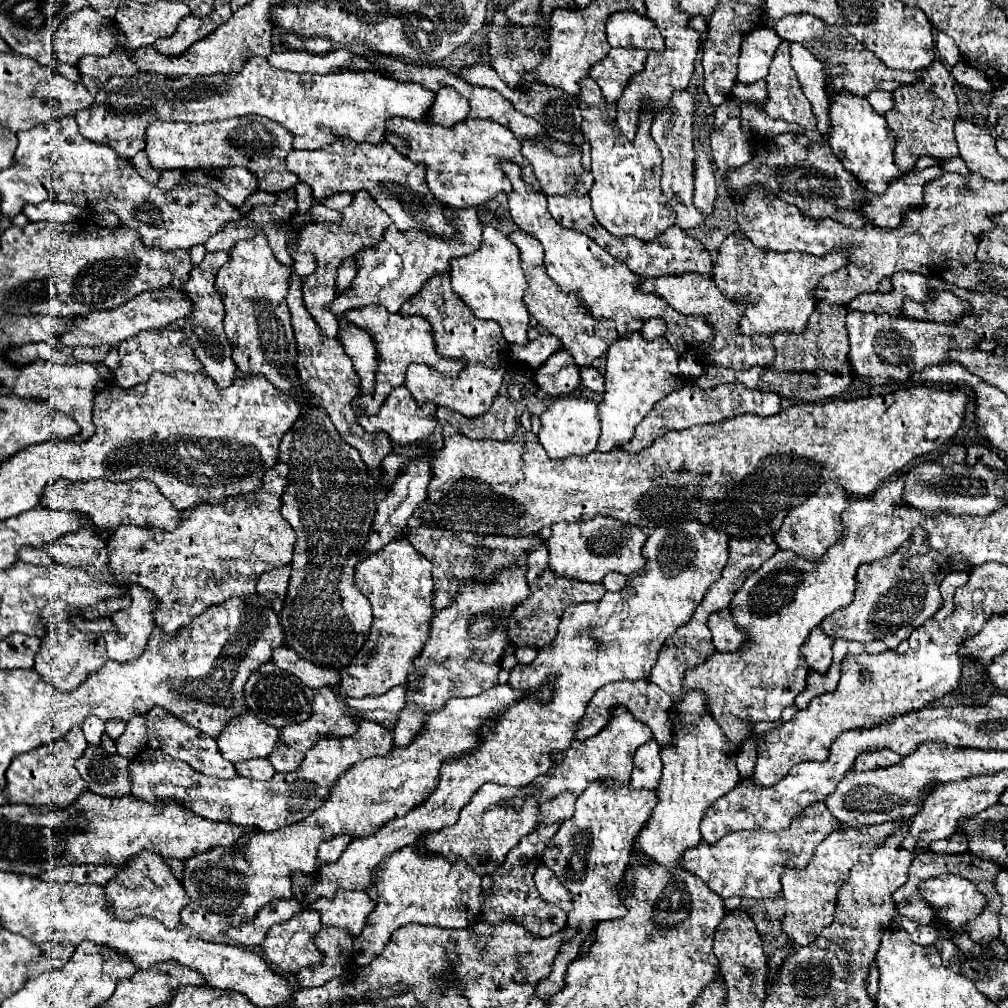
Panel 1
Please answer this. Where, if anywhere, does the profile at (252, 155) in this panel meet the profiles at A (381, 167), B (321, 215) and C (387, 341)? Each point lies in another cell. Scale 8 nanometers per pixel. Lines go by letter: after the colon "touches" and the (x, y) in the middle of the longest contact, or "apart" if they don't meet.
A: touches (287, 166)
B: apart
C: apart

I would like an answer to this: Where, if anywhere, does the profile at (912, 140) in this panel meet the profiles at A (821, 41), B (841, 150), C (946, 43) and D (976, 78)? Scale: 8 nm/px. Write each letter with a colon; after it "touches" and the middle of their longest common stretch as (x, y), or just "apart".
A: touches (909, 83)
B: touches (895, 145)
C: touches (944, 63)
D: touches (951, 76)

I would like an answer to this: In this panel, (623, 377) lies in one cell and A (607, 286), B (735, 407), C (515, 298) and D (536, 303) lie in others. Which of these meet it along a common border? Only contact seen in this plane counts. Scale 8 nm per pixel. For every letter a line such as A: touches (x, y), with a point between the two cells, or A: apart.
A: touches (671, 346)
B: touches (651, 410)
C: apart
D: touches (611, 345)

